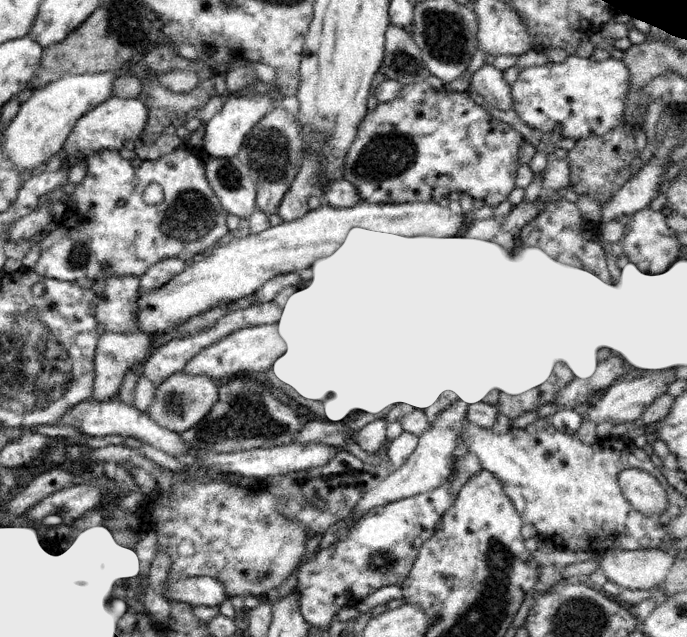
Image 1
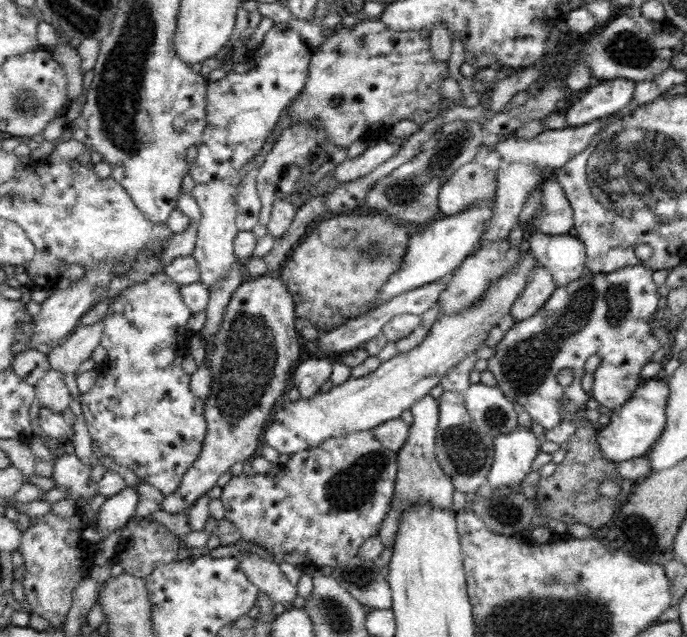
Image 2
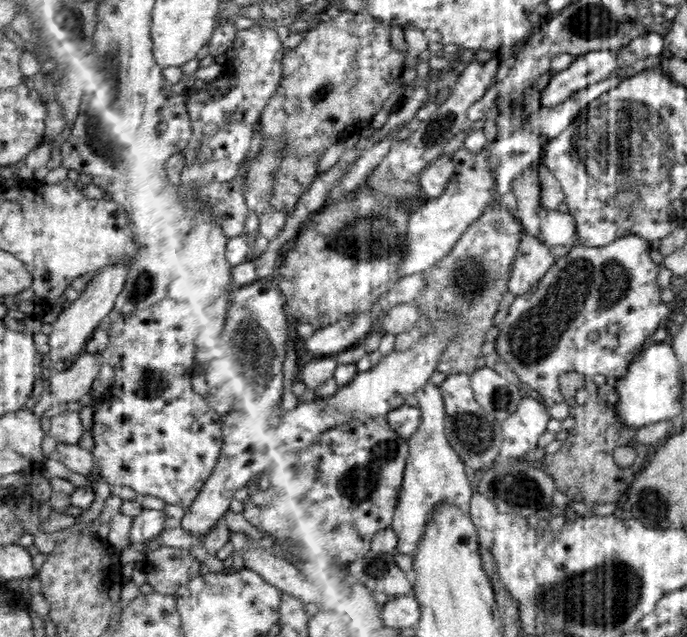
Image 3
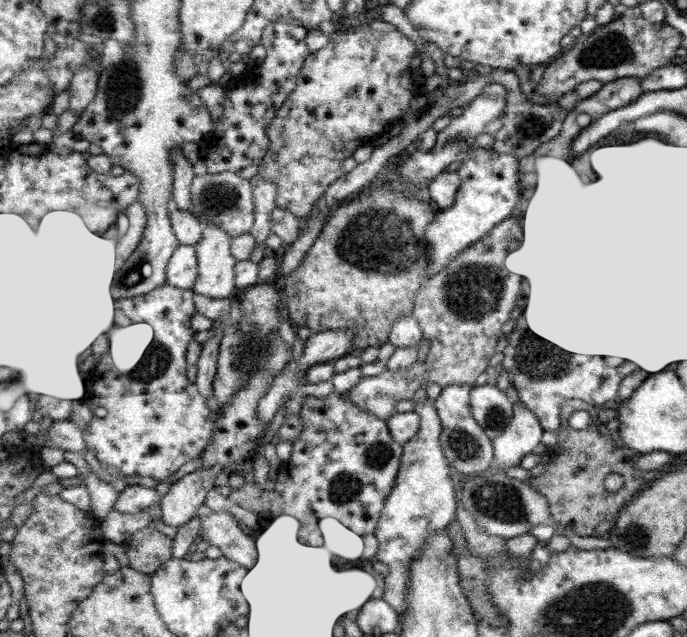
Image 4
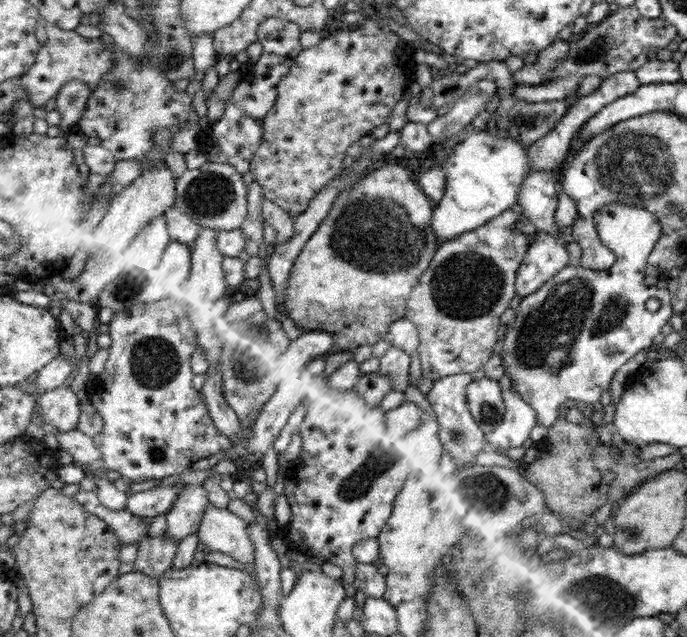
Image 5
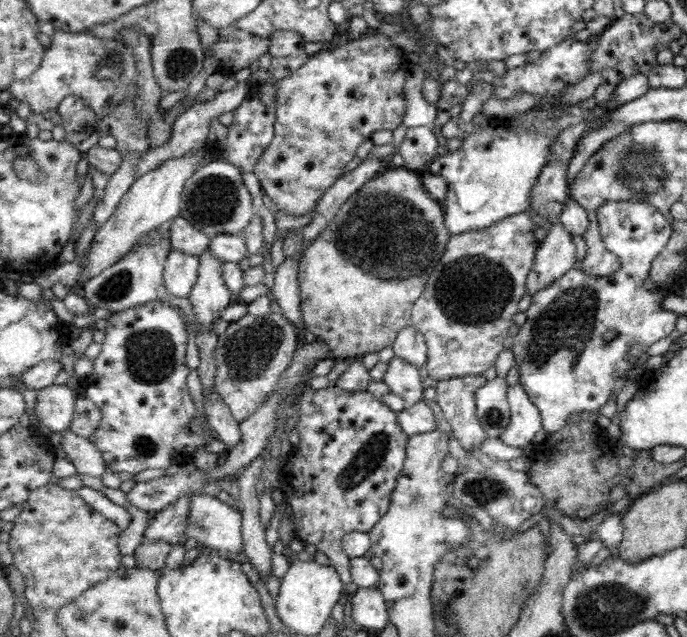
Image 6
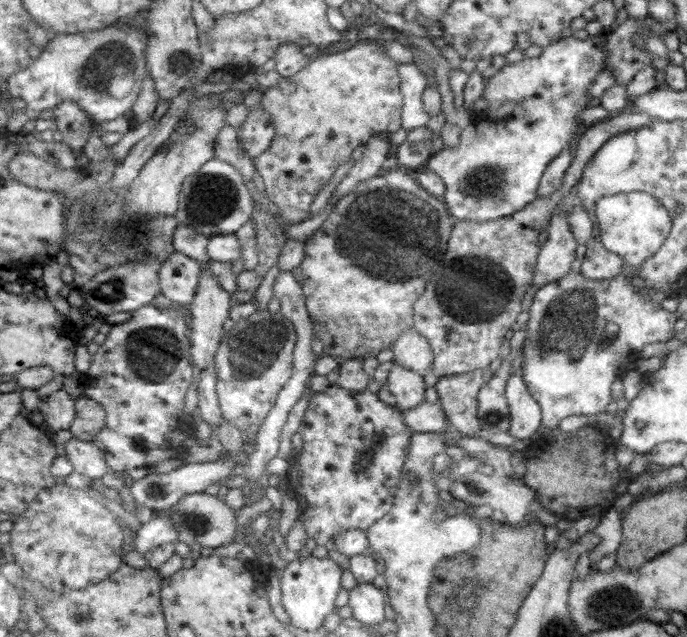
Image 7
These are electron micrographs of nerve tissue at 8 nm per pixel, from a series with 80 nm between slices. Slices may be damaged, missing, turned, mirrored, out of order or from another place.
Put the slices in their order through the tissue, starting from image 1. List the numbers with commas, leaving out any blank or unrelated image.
1, 2, 3, 4, 5, 6, 7

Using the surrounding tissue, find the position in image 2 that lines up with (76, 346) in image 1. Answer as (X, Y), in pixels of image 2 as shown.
(590, 210)

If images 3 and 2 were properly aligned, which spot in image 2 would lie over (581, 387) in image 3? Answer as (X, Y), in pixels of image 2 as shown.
(577, 412)

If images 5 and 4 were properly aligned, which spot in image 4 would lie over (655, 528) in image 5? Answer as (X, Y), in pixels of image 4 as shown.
(661, 533)

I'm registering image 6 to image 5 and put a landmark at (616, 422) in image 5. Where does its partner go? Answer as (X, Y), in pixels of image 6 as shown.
(622, 427)

